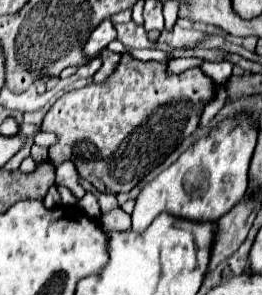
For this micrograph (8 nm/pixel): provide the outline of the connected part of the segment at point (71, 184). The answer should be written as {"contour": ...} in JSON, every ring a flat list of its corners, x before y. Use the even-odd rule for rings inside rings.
{"contour":[[66,161,66,163,62,163,62,165,56,167,56,183,58,183,58,185,66,185,66,187,80,199,86,191,84,191,84,187,78,183,78,179,80,179,80,175,78,175,78,169,76,169,74,163]]}

